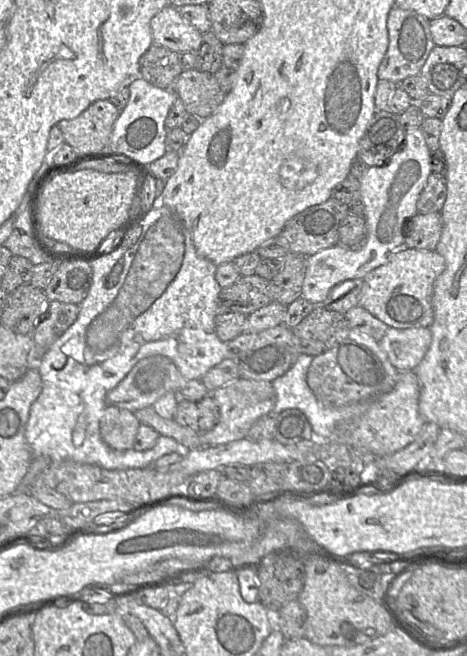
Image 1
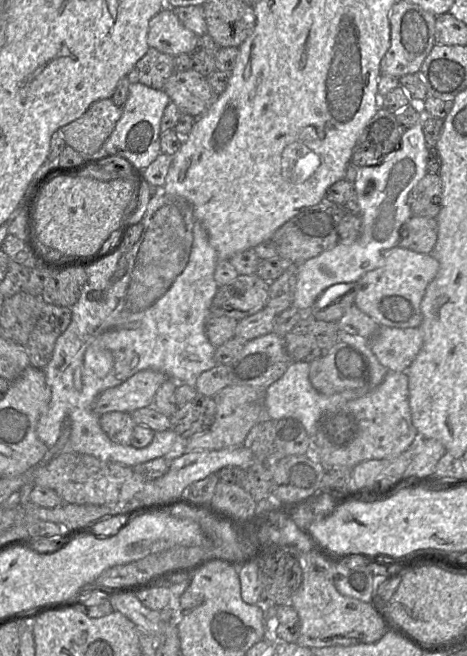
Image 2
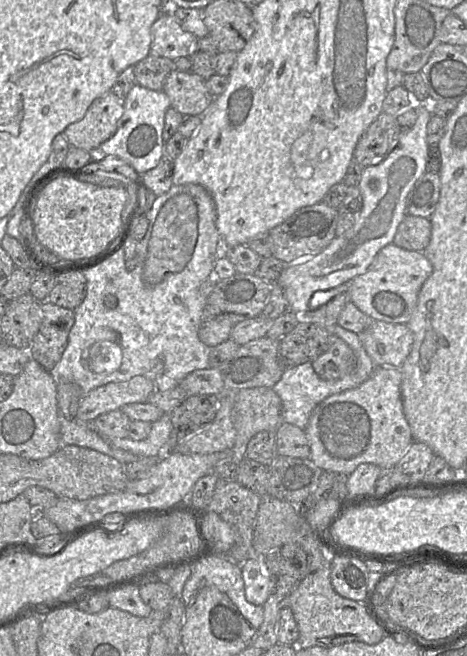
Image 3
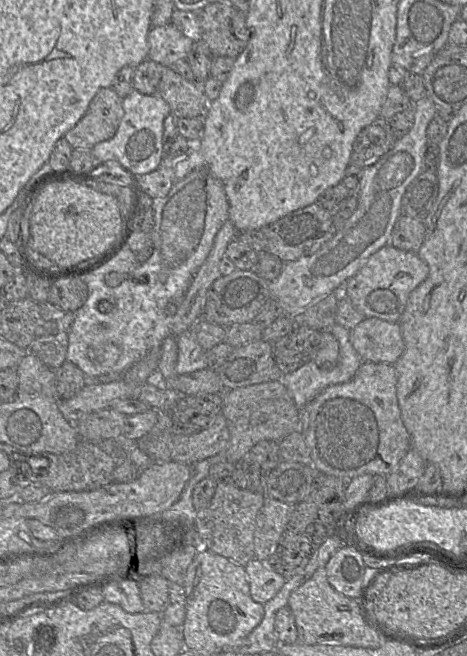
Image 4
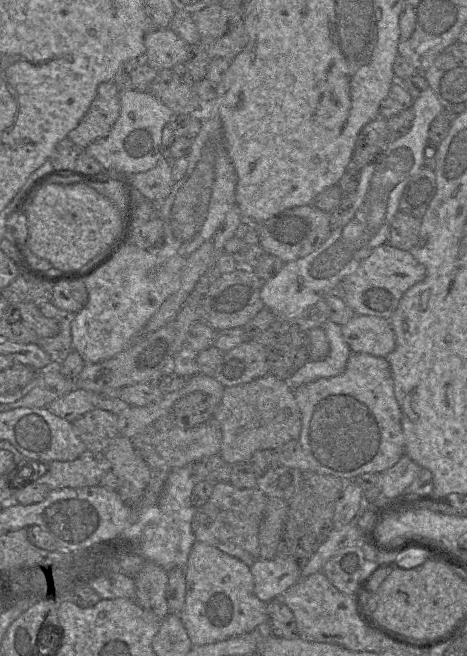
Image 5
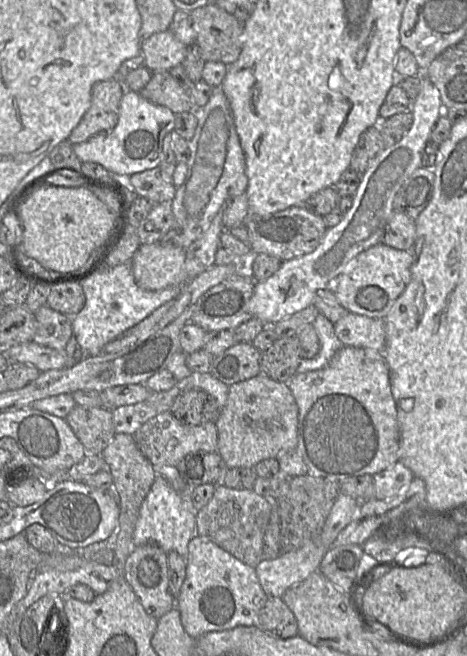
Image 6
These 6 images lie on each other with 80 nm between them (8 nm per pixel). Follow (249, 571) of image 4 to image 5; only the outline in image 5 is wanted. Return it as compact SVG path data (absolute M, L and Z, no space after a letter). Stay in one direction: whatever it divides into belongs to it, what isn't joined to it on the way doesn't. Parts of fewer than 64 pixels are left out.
M259 558L251 567L254 577L254 593L268 603L281 595L300 580L301 566L295 559Z

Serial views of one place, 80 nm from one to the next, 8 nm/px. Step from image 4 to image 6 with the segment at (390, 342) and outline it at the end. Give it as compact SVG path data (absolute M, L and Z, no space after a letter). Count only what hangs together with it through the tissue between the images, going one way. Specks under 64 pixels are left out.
M347 313L334 323L337 338L344 346L369 348L382 352L386 343L383 319Z

